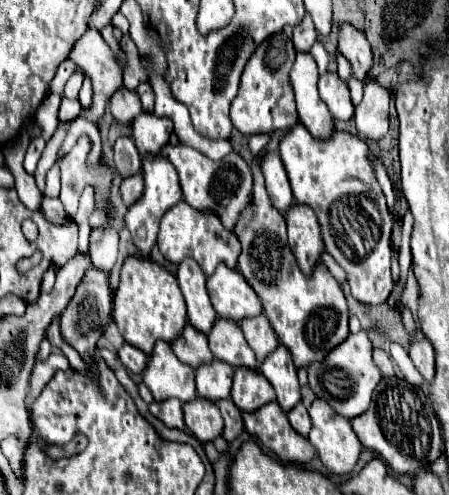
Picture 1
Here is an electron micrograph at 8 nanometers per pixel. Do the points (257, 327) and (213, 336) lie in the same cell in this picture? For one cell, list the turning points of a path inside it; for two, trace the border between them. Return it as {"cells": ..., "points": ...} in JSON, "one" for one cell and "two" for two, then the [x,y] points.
{"cells":"two","points":[[239,323],[240,331],[243,331],[244,339],[248,347],[251,348],[252,353],[255,353],[255,358],[260,365]]}

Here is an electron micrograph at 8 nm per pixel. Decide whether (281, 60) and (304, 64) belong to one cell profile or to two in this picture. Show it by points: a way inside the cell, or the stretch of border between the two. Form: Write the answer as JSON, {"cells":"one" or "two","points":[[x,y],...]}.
{"cells":"two","points":[[296,51],[296,58],[290,73],[290,77],[292,87],[294,90],[294,101],[296,102],[298,121]]}

